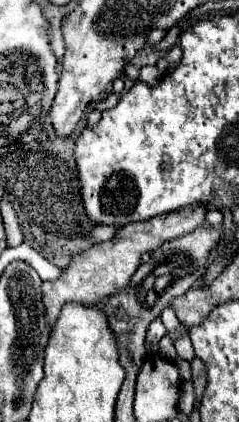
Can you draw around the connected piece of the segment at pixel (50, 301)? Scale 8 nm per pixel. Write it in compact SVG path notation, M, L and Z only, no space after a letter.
M191 204L191 206L183 206L179 210L173 210L169 214L155 216L147 222L131 222L131 224L119 228L111 240L95 244L95 246L91 246L91 250L85 250L81 254L75 254L69 260L69 264L61 270L61 276L57 280L43 282L43 306L45 306L47 326L49 328L55 326L61 308L69 302L77 302L83 306L97 306L103 298L107 298L109 294L127 286L129 278L139 268L141 256L145 252L153 252L159 246L163 246L167 240L181 238L181 236L197 230L199 226L203 226L207 210L209 208L205 204Z

